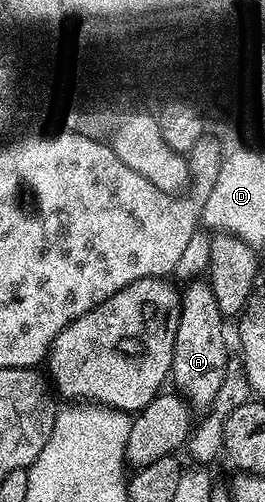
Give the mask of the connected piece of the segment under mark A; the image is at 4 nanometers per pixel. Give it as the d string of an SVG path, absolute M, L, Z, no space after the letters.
M209 282L194 283L187 291L183 290L180 295L180 306L182 312L178 318L178 328L176 329L176 341L174 342L174 360L172 361L172 383L175 383L177 394L189 404L191 408L202 407L209 409L213 405L213 398L216 397L217 390L224 378L225 365L228 358L226 352L226 335L222 332L224 316L220 313L220 305L216 303L216 297Z

